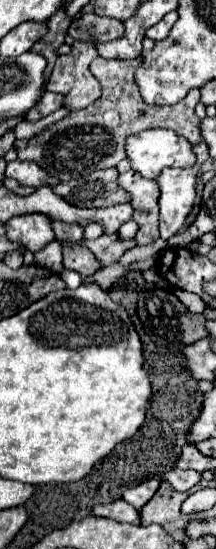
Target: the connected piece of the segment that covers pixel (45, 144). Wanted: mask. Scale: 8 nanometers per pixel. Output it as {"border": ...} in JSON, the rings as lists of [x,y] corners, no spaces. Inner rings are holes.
{"border":[[[102,56],[94,58],[90,72],[102,84],[102,98],[90,104],[86,110],[70,112],[60,122],[30,138],[26,148],[18,150],[18,158],[34,160],[48,174],[54,174],[60,182],[70,182],[72,178],[82,178],[82,174],[94,170],[116,168],[118,162],[126,158],[126,138],[142,130],[168,128],[178,136],[184,136],[188,142],[198,144],[200,118],[194,114],[194,106],[200,102],[200,90],[194,88],[182,102],[174,106],[146,106],[138,94],[138,86],[134,86],[134,70],[138,68],[138,62],[142,60],[106,60]]]}

